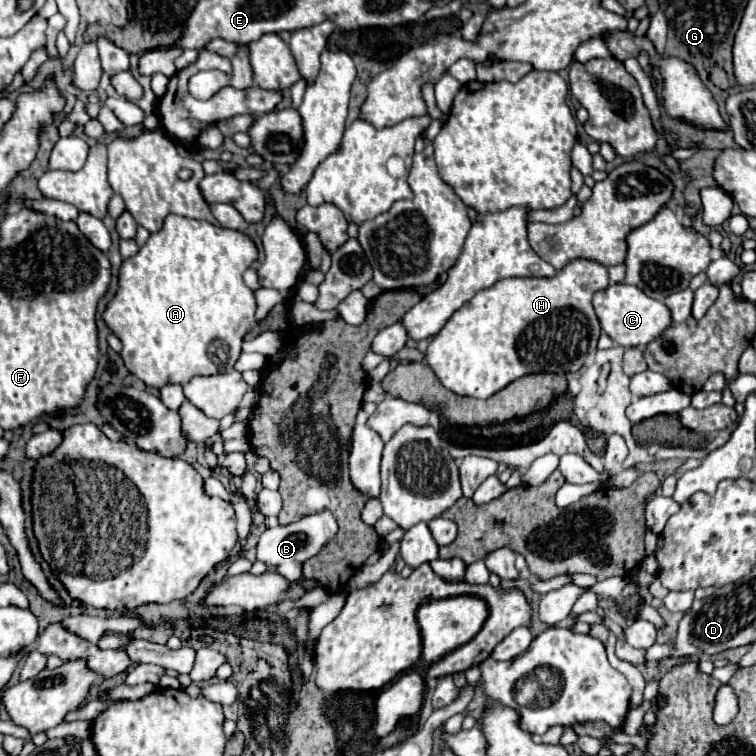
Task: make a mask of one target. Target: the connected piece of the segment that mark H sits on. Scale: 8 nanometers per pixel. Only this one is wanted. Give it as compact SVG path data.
M573 259L551 279L539 277L511 277L499 279L493 287L479 291L467 305L453 313L447 325L433 337L425 359L439 377L439 381L453 393L487 399L501 391L511 381L531 373L559 373L571 375L579 371L589 353L597 349L601 335L599 319L593 311L593 293L609 285L607 267L591 259Z

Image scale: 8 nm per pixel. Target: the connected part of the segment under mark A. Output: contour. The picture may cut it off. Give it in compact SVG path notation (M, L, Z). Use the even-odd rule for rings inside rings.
M167 215L163 227L119 267L119 287L107 303L103 319L121 339L125 367L149 387L187 383L195 375L215 375L233 369L241 355L243 335L255 325L255 295L243 283L243 273L257 259L257 247L247 233L209 221Z

